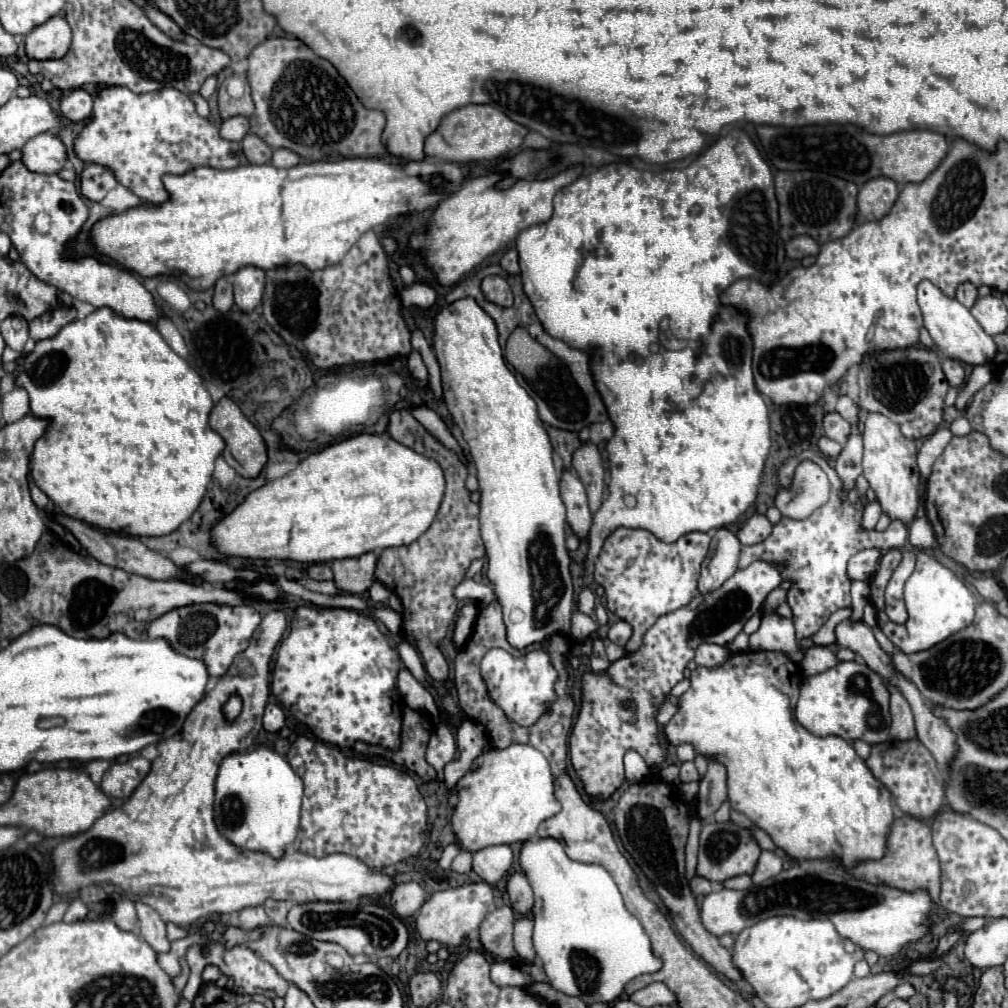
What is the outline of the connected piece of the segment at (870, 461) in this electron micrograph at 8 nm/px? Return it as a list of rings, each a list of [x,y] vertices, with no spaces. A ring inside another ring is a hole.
[[[869,413],[865,423],[863,423],[863,475],[869,481],[871,489],[875,491],[875,495],[879,497],[879,503],[883,505],[883,511],[891,517],[891,519],[901,519],[907,525],[915,519],[915,507],[919,505],[919,495],[917,495],[917,487],[919,487],[919,469],[917,469],[917,447],[913,439],[907,439],[901,431],[899,425],[895,425],[891,419],[887,419],[881,413]]]

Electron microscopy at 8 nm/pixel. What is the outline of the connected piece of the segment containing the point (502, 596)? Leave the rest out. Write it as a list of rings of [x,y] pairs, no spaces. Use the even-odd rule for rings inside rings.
[[[467,297],[455,301],[437,313],[433,347],[441,365],[445,405],[453,423],[463,431],[463,439],[467,441],[471,459],[477,467],[481,487],[481,537],[489,559],[487,579],[493,583],[495,595],[503,607],[507,639],[513,647],[521,649],[535,641],[543,641],[553,633],[569,635],[573,583],[569,575],[571,559],[565,549],[565,505],[559,495],[559,479],[551,459],[553,449],[543,421],[537,415],[537,405],[507,369],[495,323],[479,309],[479,305],[475,305],[475,299]]]

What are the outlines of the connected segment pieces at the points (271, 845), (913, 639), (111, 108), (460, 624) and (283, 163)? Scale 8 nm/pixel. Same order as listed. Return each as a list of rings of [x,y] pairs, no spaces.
[[[259,745],[247,749],[243,753],[233,753],[223,759],[219,773],[217,773],[217,787],[215,787],[215,823],[219,833],[239,849],[245,851],[261,851],[275,859],[281,859],[285,849],[295,841],[299,829],[299,811],[301,811],[301,797],[303,797],[303,781],[291,769],[291,765],[281,757],[277,751]]]
[[[887,551],[881,557],[879,571],[871,579],[871,603],[877,609],[879,627],[903,653],[917,653],[919,649],[929,649],[931,645],[937,645],[939,641],[947,639],[951,633],[957,633],[959,629],[965,629],[967,625],[971,625],[975,610],[979,607],[979,603],[982,603],[976,598],[976,593],[967,589],[967,585],[963,581],[965,574],[971,573],[971,571],[959,563],[957,565],[960,568],[947,568],[945,565],[941,565],[935,557],[931,557],[927,551],[917,551],[915,571],[905,585],[905,605],[907,605],[909,619],[905,621],[905,625],[893,623],[883,611],[883,605],[885,605],[883,591],[885,591],[887,579],[891,577],[891,569],[901,559],[899,555],[901,555],[899,551]]]
[[[105,87],[95,97],[91,123],[75,139],[75,153],[85,163],[99,163],[109,167],[115,173],[117,181],[143,201],[161,205],[169,199],[169,193],[165,191],[161,181],[163,175],[185,175],[201,165],[213,169],[233,169],[239,165],[241,145],[223,139],[219,135],[219,123],[197,115],[195,103],[187,93],[179,93],[177,89],[161,89],[137,95],[127,87]]]
[[[467,603],[467,605],[459,611],[459,615],[457,615],[457,627],[455,627],[455,635],[453,635],[453,641],[455,641],[457,647],[461,647],[461,645],[467,641],[467,637],[469,637],[469,633],[471,633],[471,627],[473,627],[473,623],[475,623],[475,617],[477,617],[477,607],[475,607],[475,603]]]
[[[277,149],[275,153],[273,153],[273,165],[275,167],[283,167],[283,169],[287,169],[287,167],[291,167],[291,165],[297,165],[301,161],[301,157],[297,155],[297,153],[293,153],[291,149]]]

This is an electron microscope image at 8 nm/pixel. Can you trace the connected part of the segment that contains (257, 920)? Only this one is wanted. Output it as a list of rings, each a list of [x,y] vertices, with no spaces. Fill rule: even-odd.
[[[245,907],[237,913],[237,925],[243,929],[255,929],[259,925],[269,925],[269,917],[265,915],[263,907]]]

